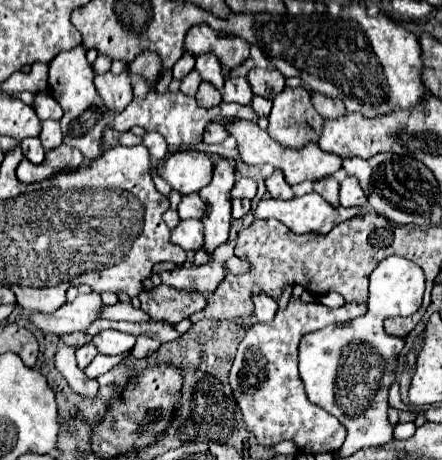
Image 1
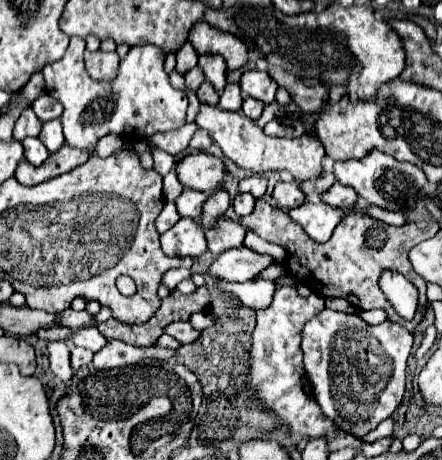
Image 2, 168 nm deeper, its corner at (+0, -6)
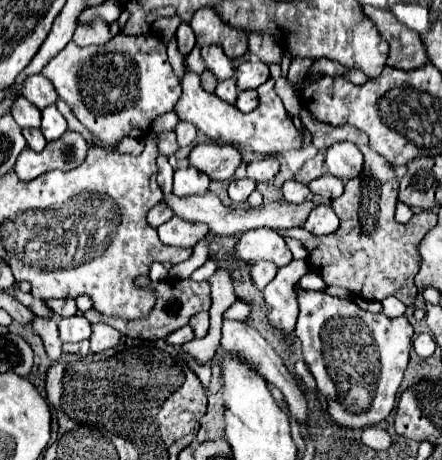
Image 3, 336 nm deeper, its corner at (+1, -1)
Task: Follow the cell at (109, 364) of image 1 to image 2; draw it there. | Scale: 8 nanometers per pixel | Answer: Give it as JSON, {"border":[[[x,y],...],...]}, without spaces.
{"border":[[[111,341],[105,349],[95,353],[93,367],[95,369],[115,369],[115,367],[129,367],[143,359],[169,360],[173,357],[171,349],[163,347],[131,347],[123,341]]]}

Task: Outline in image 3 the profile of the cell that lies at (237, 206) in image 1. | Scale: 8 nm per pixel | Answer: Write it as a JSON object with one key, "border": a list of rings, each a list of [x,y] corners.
{"border":[[[242,178],[242,180],[232,180],[230,188],[228,188],[228,196],[232,198],[232,202],[246,202],[246,198],[256,190],[256,182],[250,178]]]}

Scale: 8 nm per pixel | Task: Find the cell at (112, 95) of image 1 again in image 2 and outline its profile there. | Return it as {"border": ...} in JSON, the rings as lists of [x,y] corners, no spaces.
{"border":[[[85,53],[85,67],[91,79],[95,81],[111,81],[119,73],[119,55],[117,53]]]}

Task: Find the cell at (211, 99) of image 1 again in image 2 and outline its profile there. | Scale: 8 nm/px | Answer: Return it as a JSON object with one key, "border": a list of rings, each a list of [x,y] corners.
{"border":[[[203,83],[201,87],[199,87],[199,91],[197,91],[197,97],[199,97],[199,101],[201,103],[207,103],[207,105],[217,105],[217,101],[219,101],[219,93],[211,87],[211,83]]]}

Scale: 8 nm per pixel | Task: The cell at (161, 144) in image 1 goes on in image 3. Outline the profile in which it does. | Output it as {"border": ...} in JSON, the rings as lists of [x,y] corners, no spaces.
{"border":[[[158,156],[158,186],[162,188],[164,194],[172,192],[172,174],[174,174],[174,168],[168,164],[168,158]]]}

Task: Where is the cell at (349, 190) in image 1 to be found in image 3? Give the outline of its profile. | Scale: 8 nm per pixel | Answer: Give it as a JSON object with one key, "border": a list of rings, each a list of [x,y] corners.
{"border":[[[322,174],[320,178],[312,180],[308,184],[308,188],[320,198],[334,200],[334,198],[338,198],[344,192],[344,182],[340,178],[334,178],[332,174]]]}

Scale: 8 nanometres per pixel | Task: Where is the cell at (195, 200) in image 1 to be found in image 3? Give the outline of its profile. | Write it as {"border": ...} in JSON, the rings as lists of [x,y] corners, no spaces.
{"border":[[[184,166],[178,168],[174,172],[174,194],[178,196],[192,196],[192,194],[202,194],[208,190],[210,178],[206,178],[206,174],[194,170],[192,166]]]}

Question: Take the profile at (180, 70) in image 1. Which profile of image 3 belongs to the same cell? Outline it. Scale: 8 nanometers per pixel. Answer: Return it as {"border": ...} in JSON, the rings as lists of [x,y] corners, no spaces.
{"border":[[[180,24],[178,26],[178,30],[176,30],[176,38],[178,38],[178,50],[184,54],[184,56],[188,56],[190,54],[190,50],[194,48],[194,44],[196,44],[196,36],[194,36],[194,30],[190,28],[190,24]]]}

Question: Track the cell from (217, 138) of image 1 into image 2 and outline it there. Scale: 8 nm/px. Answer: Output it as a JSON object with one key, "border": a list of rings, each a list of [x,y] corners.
{"border":[[[199,129],[195,135],[193,135],[193,139],[191,139],[191,149],[197,149],[197,151],[203,151],[203,149],[207,149],[207,147],[211,147],[213,145],[213,139],[211,139],[211,135],[207,135],[207,131],[203,131],[203,129]]]}

